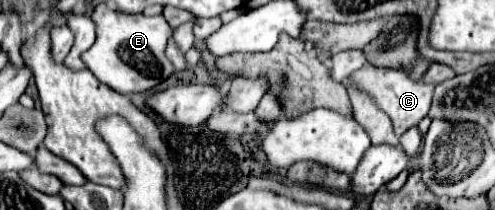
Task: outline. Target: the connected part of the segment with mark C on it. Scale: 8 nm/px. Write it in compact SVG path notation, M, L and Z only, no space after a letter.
M365 65L359 71L353 71L345 85L355 85L355 89L367 93L371 99L375 99L375 105L383 109L389 119L393 121L393 129L397 135L403 135L407 129L415 127L431 107L431 97L435 85L427 85L423 81L413 81L407 77L405 71L395 71L395 69L379 69L373 65Z

